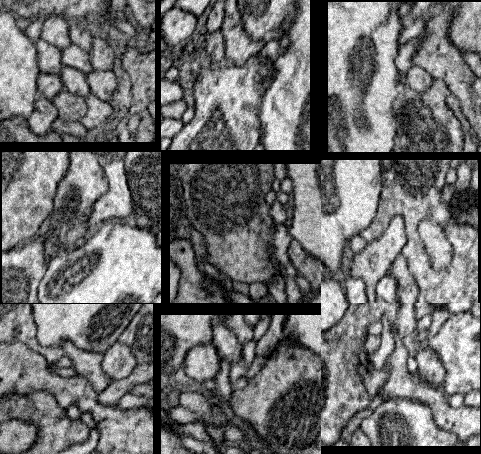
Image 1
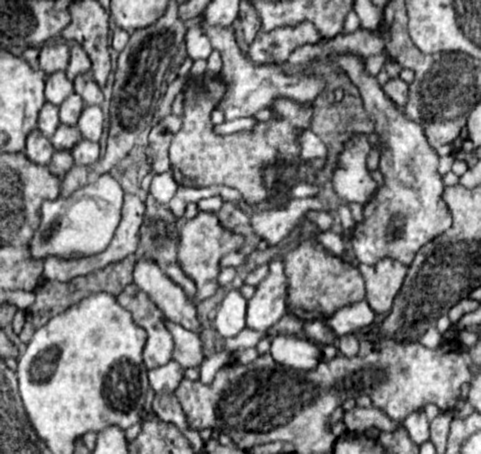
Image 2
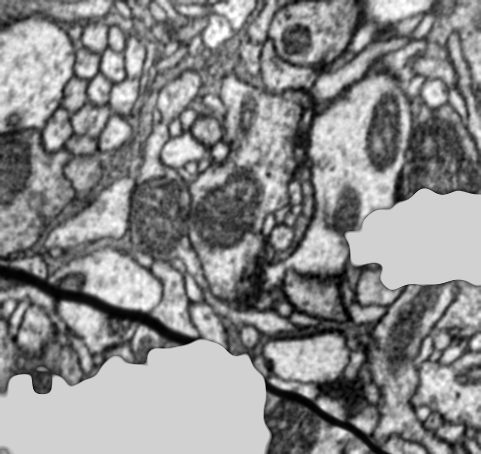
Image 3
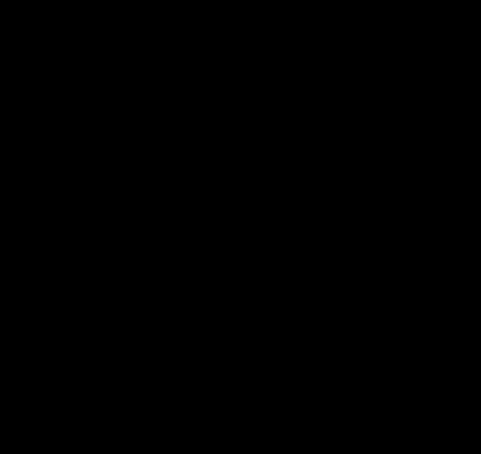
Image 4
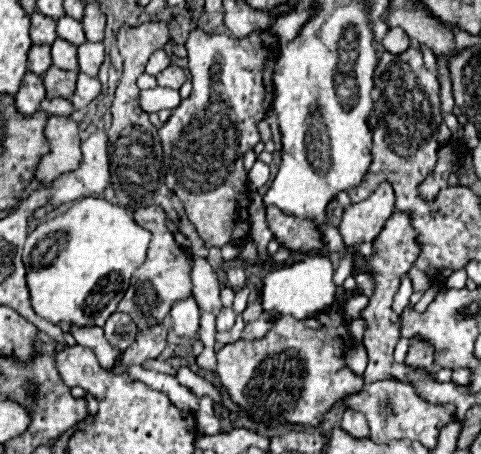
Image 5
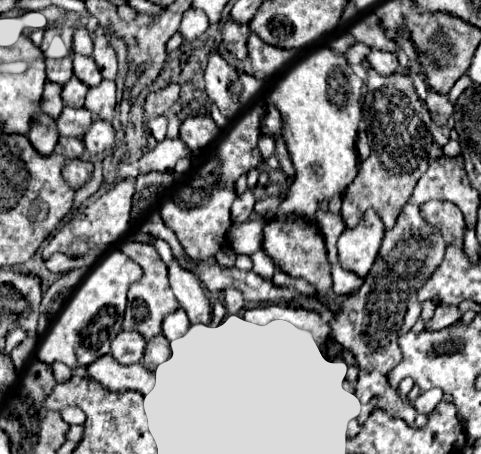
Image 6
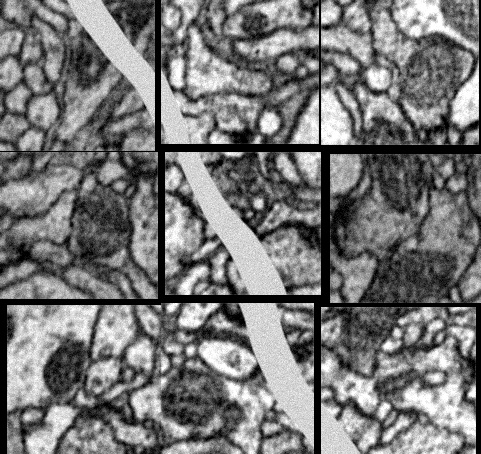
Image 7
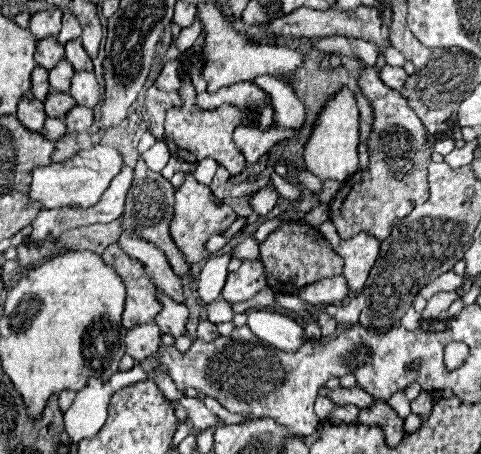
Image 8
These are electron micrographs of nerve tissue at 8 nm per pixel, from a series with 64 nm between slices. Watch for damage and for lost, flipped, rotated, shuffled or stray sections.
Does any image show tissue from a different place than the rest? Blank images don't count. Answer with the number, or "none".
none

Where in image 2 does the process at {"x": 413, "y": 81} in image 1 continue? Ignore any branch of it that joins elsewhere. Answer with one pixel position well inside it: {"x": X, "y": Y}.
{"x": 396, "y": 89}

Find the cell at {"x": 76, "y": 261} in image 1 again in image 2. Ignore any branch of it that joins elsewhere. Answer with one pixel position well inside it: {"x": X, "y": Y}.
{"x": 84, "y": 371}

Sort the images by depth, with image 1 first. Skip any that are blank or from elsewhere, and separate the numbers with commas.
1, 5, 3, 6, 7, 8, 2

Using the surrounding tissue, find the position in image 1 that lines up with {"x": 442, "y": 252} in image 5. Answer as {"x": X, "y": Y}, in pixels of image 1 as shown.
{"x": 444, "y": 296}

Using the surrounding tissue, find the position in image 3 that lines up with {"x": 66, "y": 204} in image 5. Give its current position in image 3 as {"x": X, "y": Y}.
{"x": 89, "y": 243}

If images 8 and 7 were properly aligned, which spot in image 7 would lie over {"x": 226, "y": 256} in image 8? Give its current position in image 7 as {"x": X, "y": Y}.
{"x": 192, "y": 274}

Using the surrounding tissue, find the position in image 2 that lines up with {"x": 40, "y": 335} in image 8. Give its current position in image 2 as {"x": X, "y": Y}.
{"x": 64, "y": 376}

